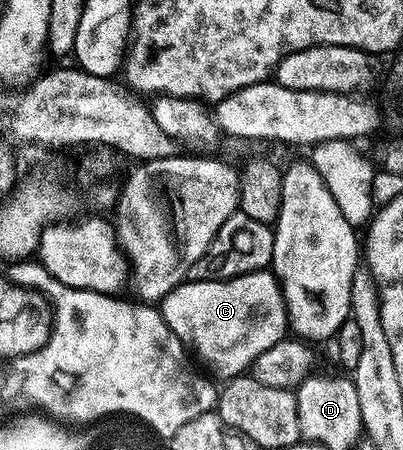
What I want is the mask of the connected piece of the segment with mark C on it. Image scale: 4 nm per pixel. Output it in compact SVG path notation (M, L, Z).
M268 270L229 280L188 280L170 290L158 307L185 349L193 348L223 378L247 373L258 354L266 354L289 331L280 284Z

